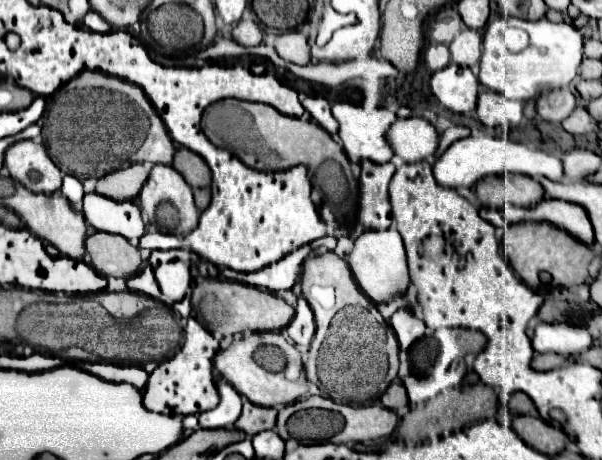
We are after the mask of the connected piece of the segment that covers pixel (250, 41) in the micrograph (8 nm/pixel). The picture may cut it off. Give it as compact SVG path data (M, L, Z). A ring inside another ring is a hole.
M245 18L241 20L235 28L233 28L233 40L241 46L259 46L261 44L261 30L259 26L251 20L251 18Z

